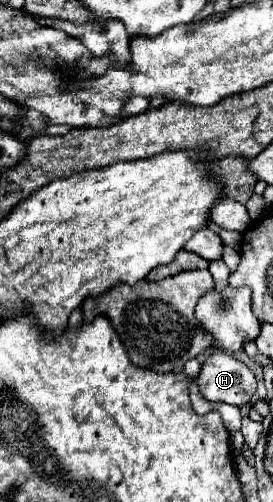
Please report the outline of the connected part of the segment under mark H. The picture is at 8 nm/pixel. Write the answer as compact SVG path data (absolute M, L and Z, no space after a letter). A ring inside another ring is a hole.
M214 351L198 375L198 387L204 399L230 405L248 403L256 391L254 373L224 351Z

